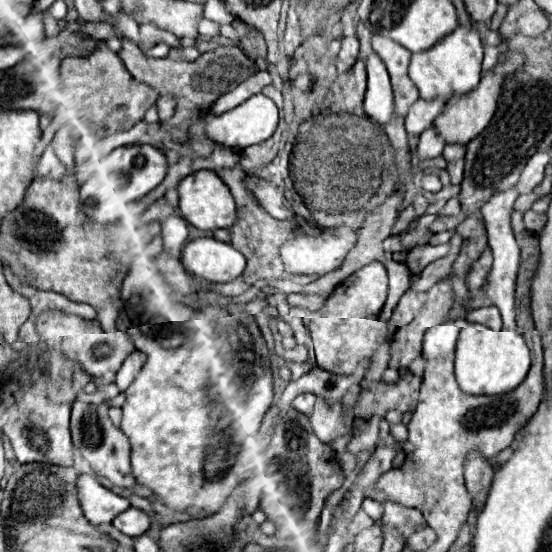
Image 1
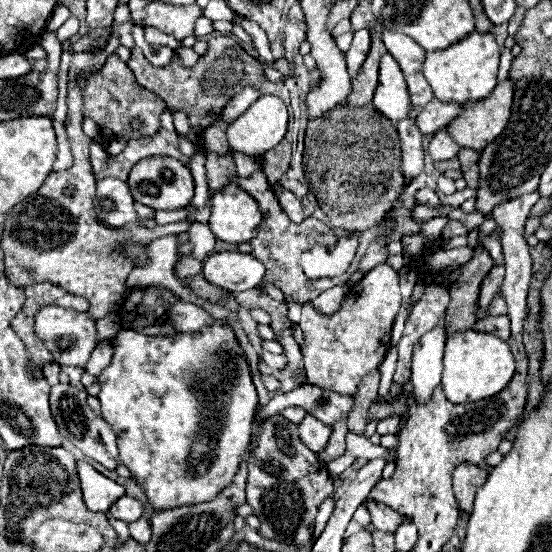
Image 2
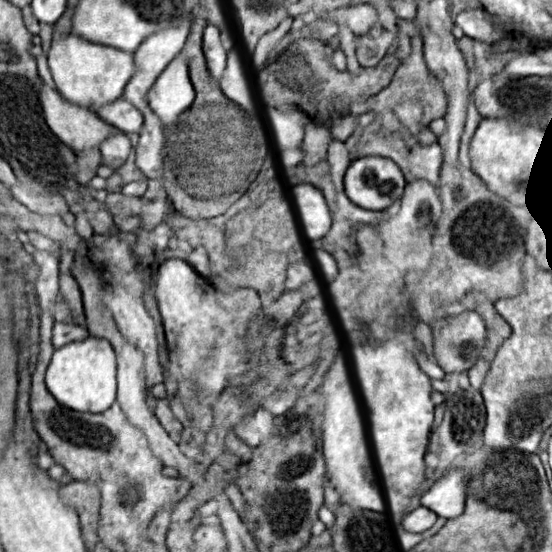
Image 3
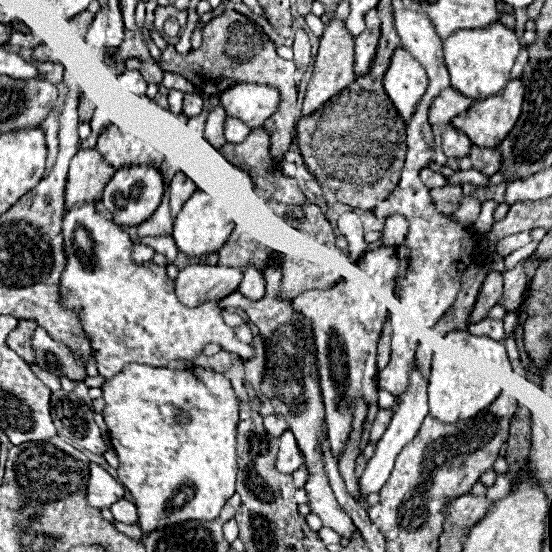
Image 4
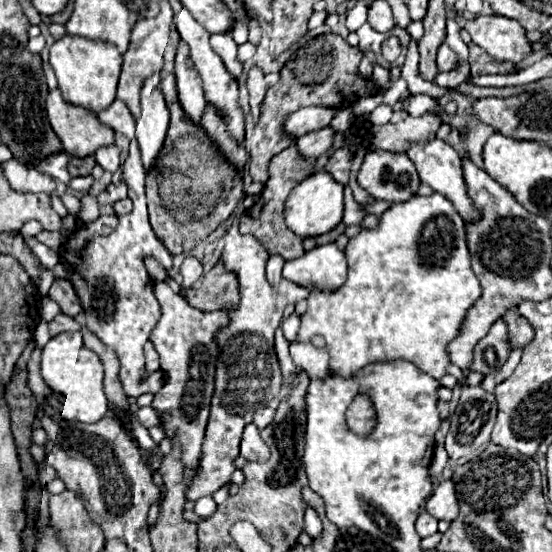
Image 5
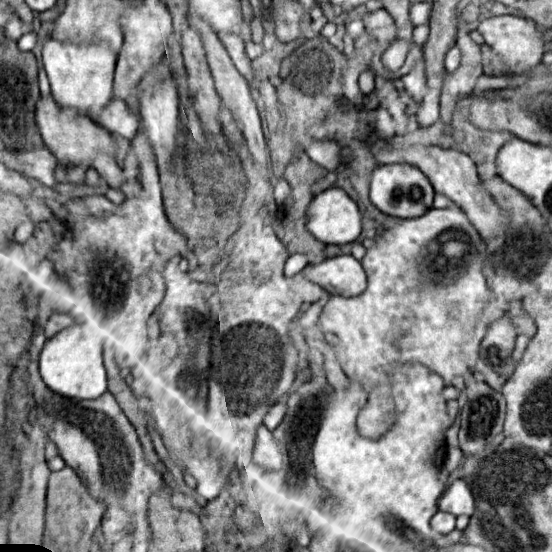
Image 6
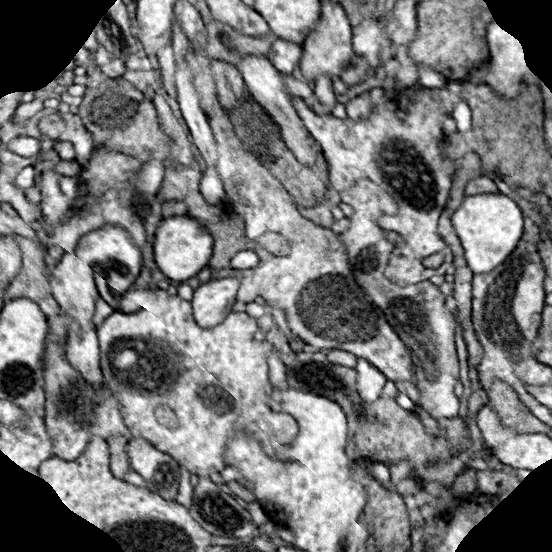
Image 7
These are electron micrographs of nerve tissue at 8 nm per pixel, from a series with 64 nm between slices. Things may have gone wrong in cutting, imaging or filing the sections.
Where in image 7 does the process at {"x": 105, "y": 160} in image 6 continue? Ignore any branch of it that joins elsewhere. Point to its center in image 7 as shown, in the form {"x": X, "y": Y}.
{"x": 325, "y": 93}

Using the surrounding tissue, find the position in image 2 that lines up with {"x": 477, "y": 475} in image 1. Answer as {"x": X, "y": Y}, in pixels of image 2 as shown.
{"x": 465, "y": 479}

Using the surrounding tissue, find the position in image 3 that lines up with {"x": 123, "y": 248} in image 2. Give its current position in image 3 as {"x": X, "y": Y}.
{"x": 408, "y": 250}

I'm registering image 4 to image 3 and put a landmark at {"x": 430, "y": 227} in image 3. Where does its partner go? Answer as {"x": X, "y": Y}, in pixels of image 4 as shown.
{"x": 75, "y": 244}

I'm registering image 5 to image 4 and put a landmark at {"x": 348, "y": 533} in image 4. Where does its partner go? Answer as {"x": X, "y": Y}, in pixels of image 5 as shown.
{"x": 180, "y": 508}

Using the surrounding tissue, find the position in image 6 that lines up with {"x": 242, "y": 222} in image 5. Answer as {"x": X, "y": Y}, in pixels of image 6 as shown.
{"x": 266, "y": 224}

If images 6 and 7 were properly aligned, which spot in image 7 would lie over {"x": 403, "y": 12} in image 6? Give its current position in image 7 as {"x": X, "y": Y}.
{"x": 0, "y": 121}

